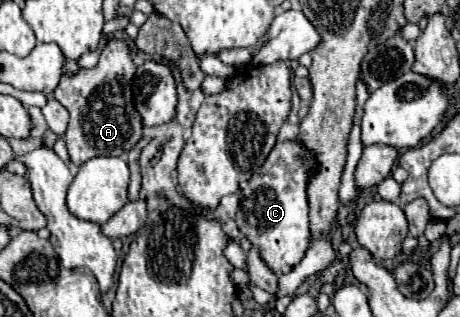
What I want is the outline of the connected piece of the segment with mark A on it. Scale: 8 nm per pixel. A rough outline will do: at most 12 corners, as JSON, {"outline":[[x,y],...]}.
{"outline":[[110,40],[94,68],[62,76],[74,166],[142,138],[136,66]]}

